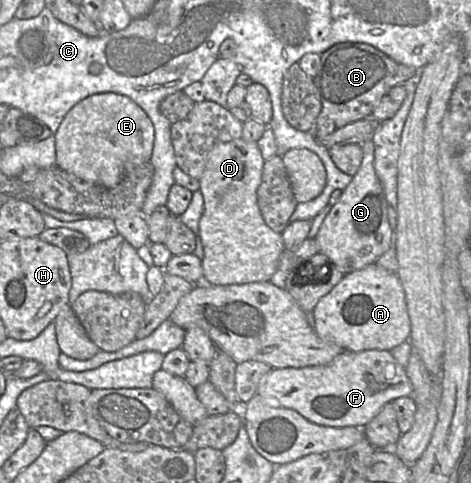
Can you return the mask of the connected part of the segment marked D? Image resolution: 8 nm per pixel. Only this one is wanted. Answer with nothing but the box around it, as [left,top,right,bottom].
[199,138,285,286]

